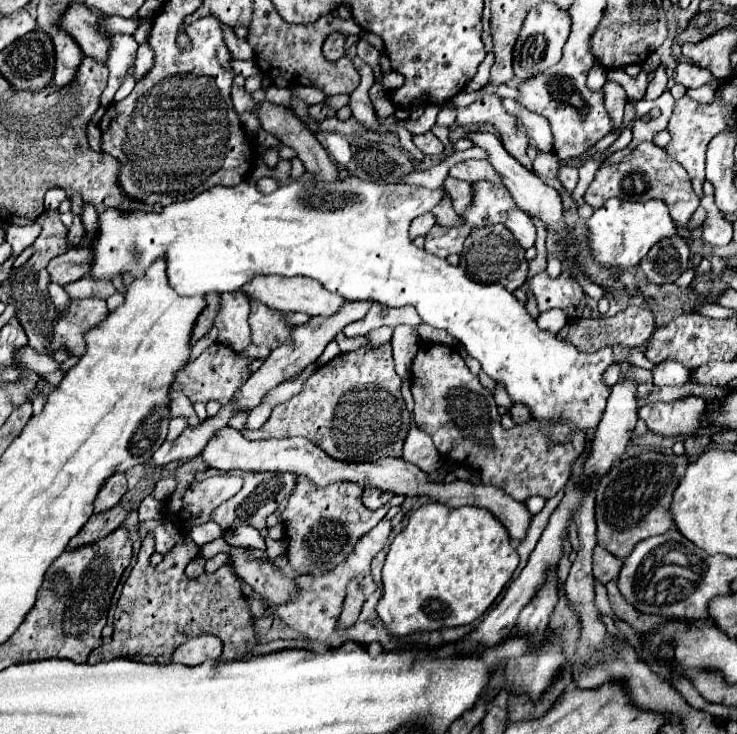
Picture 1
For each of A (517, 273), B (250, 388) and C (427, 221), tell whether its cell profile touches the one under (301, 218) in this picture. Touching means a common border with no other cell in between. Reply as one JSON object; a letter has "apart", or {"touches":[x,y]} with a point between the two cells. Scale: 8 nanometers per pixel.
{"A":{"touches":[482,282]},"B":{"touches":[361,300]},"C":{"touches":[412,220]}}

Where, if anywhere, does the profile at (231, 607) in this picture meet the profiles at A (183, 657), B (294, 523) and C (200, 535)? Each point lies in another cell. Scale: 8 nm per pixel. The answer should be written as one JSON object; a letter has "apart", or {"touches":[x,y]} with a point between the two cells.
{"A":{"touches":[201,635]},"B":"apart","C":{"touches":[192,540]}}

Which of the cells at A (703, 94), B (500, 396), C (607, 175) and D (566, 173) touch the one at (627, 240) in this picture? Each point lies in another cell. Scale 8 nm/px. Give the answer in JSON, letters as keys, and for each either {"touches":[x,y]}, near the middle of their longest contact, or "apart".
{"A":"apart","B":"apart","C":{"touches":[640,201]},"D":"apart"}

